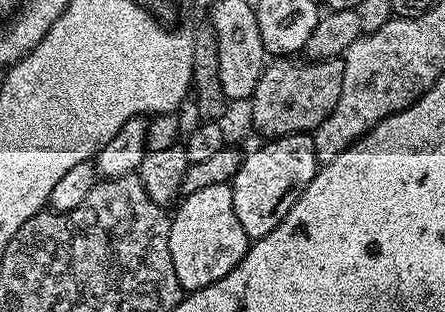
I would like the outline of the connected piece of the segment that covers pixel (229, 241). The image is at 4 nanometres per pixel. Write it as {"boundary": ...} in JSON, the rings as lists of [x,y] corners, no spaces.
{"boundary":[[[230,184],[196,190],[196,194],[185,197],[173,209],[170,221],[172,266],[176,270],[176,278],[180,278],[180,286],[187,293],[212,286],[212,282],[227,276],[244,258],[251,243],[244,226],[240,226],[240,218],[236,218]]]}

